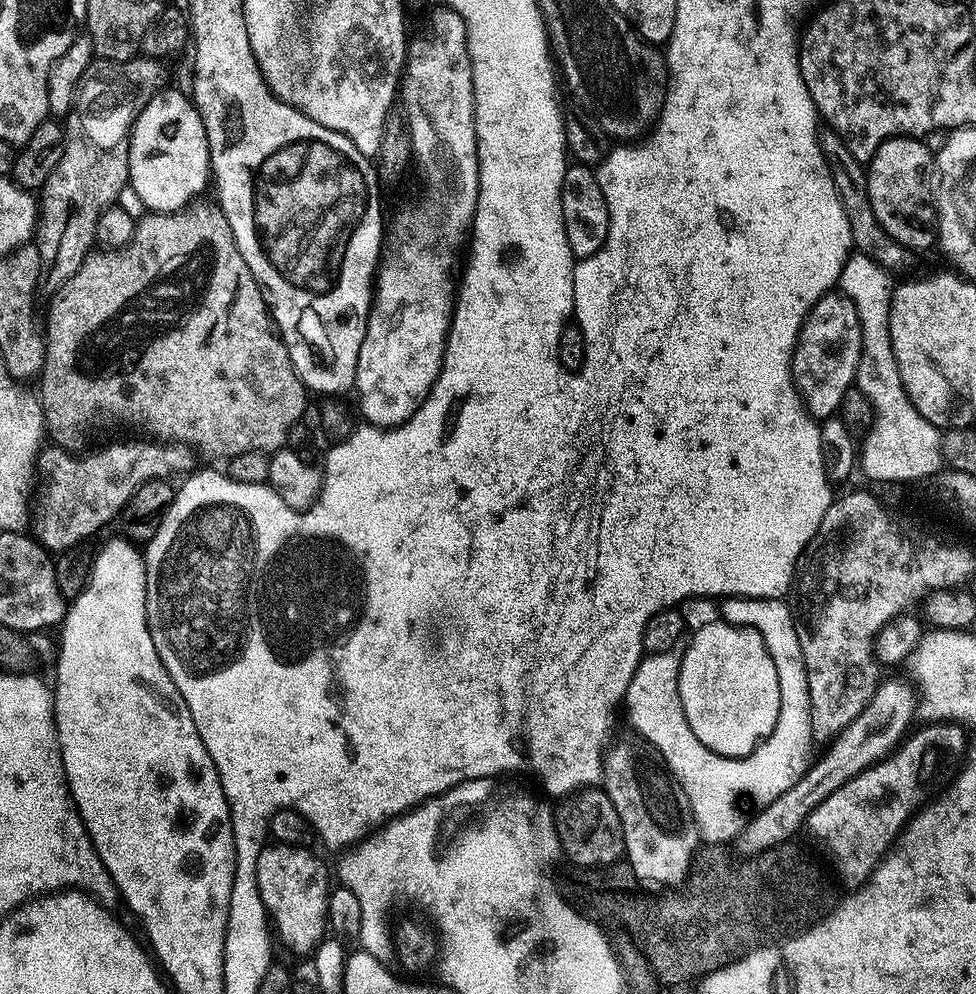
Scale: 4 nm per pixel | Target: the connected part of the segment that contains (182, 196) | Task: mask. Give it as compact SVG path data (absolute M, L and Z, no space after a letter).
M161 90L146 108L139 109L138 122L132 125L130 137L130 184L137 191L145 209L154 212L176 212L193 203L194 198L210 184L208 139L195 104L180 92Z

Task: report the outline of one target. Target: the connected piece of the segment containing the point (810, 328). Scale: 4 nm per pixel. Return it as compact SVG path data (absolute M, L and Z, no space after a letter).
M829 294L822 297L805 316L804 325L800 327L800 333L796 339L796 346L792 350L792 380L796 383L796 390L809 416L823 422L837 415L846 390L853 387L861 350L862 330L852 299L843 294Z

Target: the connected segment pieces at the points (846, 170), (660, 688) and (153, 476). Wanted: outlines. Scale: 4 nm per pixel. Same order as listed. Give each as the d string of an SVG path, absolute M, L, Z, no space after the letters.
M831 130L820 132L820 145L824 150L824 159L827 160L829 168L832 170L834 186L838 190L838 198L846 210L846 218L850 222L850 234L855 251L866 254L878 266L882 266L889 274L896 272L908 272L915 266L916 260L913 249L902 246L898 241L889 236L878 222L878 218L872 209L870 202L870 190L868 189L868 174L865 165L859 164L850 154L850 150L840 141L840 137Z
M730 596L723 601L722 616L725 621L729 621L738 627L753 628L762 636L766 650L773 659L774 666L778 672L778 687L781 694L780 717L777 720L776 736L768 739L768 744L764 744L758 749L754 749L748 756L742 758L742 762L733 760L716 760L716 756L704 752L701 744L696 744L696 739L688 733L686 718L680 717L679 700L679 672L660 672L655 666L641 666L634 670L634 678L630 682L628 692L624 695L623 703L628 704L628 720L633 724L635 731L649 744L656 747L660 752L660 757L664 759L672 775L682 786L686 798L690 802L690 810L696 819L696 826L700 830L701 837L720 838L729 836L735 838L748 825L750 817L757 810L765 808L774 798L786 794L794 782L798 782L808 771L812 756L812 702L808 693L808 675L806 666L802 658L802 646L796 644L798 630L796 629L796 619L792 616L791 607L784 603L780 608L752 608L752 602L762 602L762 598L753 596Z
M158 442L148 443L152 444L114 444L110 448L102 449L101 452L92 452L89 456L65 452L64 449L55 446L45 447L36 460L40 513L37 516L35 513L34 516L35 539L52 554L75 549L85 543L84 539L87 536L94 535L99 528L106 527L111 520L113 523L126 506L126 502L130 502L138 486L142 486L147 480L168 480L173 478L172 476L179 477L189 471L188 466L192 456L186 448L181 445L163 446Z

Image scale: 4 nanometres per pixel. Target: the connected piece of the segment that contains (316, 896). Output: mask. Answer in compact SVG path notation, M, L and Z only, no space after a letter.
M276 842L265 846L256 859L256 881L263 911L270 917L279 943L281 940L290 951L297 952L300 958L307 957L304 956L307 952L308 955L315 953L325 939L324 932L329 931L328 872L323 862L308 851L312 850Z

